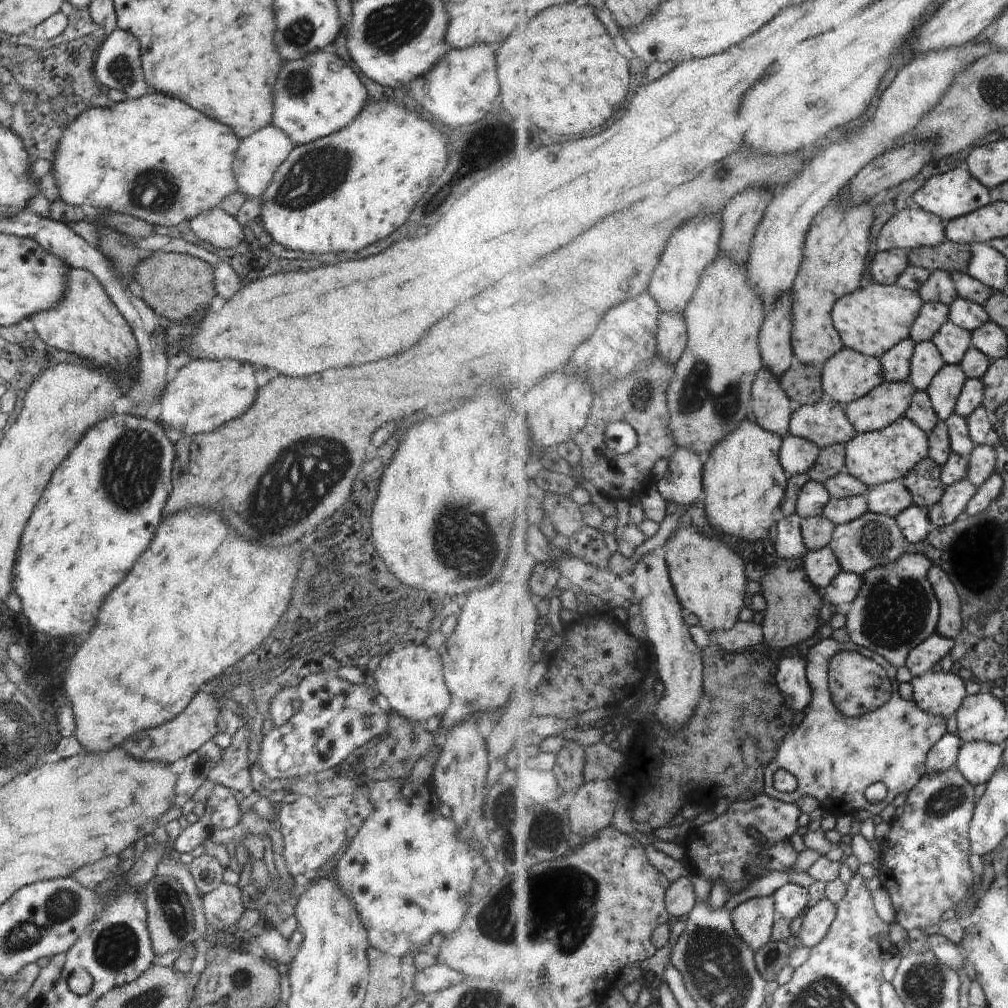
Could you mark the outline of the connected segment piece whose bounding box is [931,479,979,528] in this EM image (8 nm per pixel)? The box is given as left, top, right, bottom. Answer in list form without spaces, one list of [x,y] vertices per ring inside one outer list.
[[[969,479],[947,488],[944,499],[931,510],[931,520],[935,528],[949,526],[967,515],[970,502],[978,494],[979,488]]]

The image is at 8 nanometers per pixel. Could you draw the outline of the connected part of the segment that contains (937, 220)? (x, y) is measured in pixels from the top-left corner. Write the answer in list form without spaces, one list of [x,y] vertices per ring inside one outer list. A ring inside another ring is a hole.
[[[913,205],[884,226],[879,237],[879,249],[910,252],[922,246],[942,245],[948,240],[946,223],[940,216]]]

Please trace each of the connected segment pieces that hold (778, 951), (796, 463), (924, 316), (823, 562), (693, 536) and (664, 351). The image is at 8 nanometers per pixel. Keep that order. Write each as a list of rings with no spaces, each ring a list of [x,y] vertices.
[[[773,940],[769,945],[764,946],[760,952],[756,953],[756,961],[760,974],[770,983],[777,981],[784,968],[790,966],[792,962],[793,944],[788,944],[786,940]]]
[[[789,435],[783,440],[781,462],[790,476],[809,473],[821,458],[821,447],[808,438]]]
[[[944,302],[926,303],[914,324],[911,338],[916,342],[934,341],[944,324],[951,321],[951,308]]]
[[[831,547],[809,551],[804,560],[811,582],[822,591],[834,582],[838,574],[844,571],[840,559]]]
[[[694,522],[681,523],[680,528],[667,539],[661,550],[667,559],[672,582],[687,613],[697,615],[701,625],[710,631],[733,630],[740,621],[740,612],[746,607],[746,562],[728,544],[718,538],[702,534]]]
[[[664,310],[659,331],[659,353],[662,358],[679,363],[689,342],[689,323],[684,312]]]

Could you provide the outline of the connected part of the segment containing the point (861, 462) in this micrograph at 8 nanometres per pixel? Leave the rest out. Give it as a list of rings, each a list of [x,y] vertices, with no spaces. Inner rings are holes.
[[[905,416],[885,430],[860,433],[847,443],[846,462],[849,473],[868,484],[871,489],[893,481],[902,481],[926,458],[931,457],[929,435],[916,422]]]

